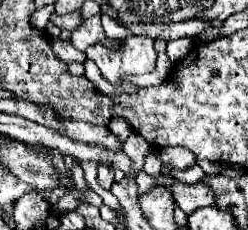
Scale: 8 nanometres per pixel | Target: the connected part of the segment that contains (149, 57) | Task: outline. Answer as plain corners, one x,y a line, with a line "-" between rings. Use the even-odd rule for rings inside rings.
128,36
120,52
94,44
86,50
86,56
98,64
102,76
114,86
122,86
126,76
142,76
156,70
154,40
148,36

